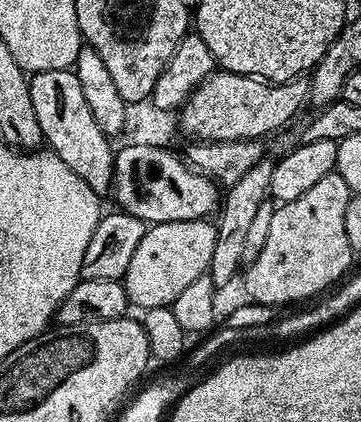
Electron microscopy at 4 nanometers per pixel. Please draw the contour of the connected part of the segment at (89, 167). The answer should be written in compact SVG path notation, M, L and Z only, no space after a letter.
M62 68L61 70L45 70L34 73L30 77L31 97L33 98L33 110L37 110L37 122L43 131L44 141L49 145L50 151L73 170L73 174L80 176L87 187L100 194L110 193L115 178L115 152L111 148L112 141L97 126L97 118L89 110L89 102L85 102L85 94L81 91L81 82L77 82L74 71Z

